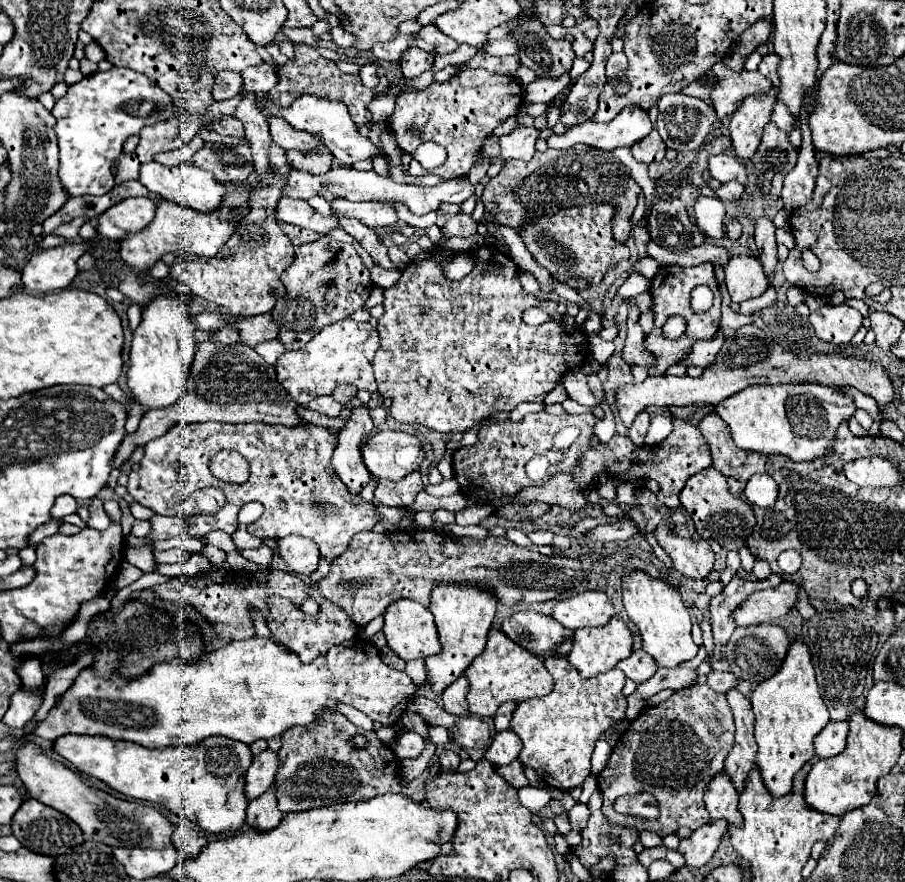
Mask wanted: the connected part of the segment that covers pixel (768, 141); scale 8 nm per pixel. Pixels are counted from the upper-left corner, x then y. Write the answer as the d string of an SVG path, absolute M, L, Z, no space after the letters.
M775 123L765 125L765 133L761 139L755 157L751 157L749 165L759 173L789 173L797 161L797 147L791 145L785 131L781 131Z

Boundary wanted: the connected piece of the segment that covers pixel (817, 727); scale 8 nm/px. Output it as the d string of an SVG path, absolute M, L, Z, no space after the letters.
M801 637L791 641L781 669L767 681L759 683L751 693L751 705L755 713L755 741L759 745L757 765L761 777L771 795L785 795L791 791L793 775L807 761L813 761L813 737L829 723L829 711L819 695L811 653Z

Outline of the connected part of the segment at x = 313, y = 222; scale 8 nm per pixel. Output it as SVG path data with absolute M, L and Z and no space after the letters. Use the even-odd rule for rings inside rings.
M289 197L279 199L275 215L277 215L277 221L291 223L291 225L297 225L297 227L303 227L303 229L311 229L311 231L321 233L321 235L325 235L327 231L337 227L335 215L323 217L315 209L311 209L307 201L295 201L295 199L289 199Z

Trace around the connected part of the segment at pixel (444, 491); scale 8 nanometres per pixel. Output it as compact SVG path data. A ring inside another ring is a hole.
M443 479L439 485L427 485L425 491L427 491L429 495L437 495L437 497L453 495L453 493L455 493L455 481L453 481L453 479Z

